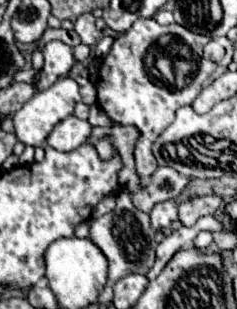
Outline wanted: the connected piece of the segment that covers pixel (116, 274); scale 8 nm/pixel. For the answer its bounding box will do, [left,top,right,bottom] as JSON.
[90,192,156,282]

